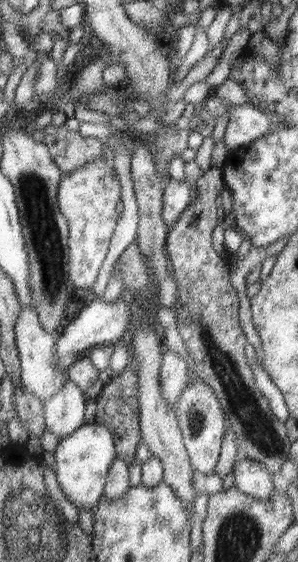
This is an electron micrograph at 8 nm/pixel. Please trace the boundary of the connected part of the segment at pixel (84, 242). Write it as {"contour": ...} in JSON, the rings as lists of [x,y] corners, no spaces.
{"contour":[[[97,154],[97,158],[93,162],[89,162],[71,172],[63,174],[63,179],[59,182],[58,187],[58,206],[59,211],[63,213],[69,226],[69,233],[67,233],[67,246],[69,246],[69,279],[77,289],[89,289],[95,285],[99,269],[107,256],[107,249],[109,249],[109,241],[111,235],[115,231],[117,225],[117,203],[121,201],[121,182],[115,174],[115,168],[109,167],[105,155]]]}

